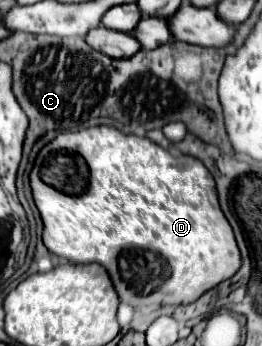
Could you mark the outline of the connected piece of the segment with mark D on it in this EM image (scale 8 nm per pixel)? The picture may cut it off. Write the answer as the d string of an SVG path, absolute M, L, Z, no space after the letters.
M112 126L58 134L38 152L30 186L44 222L44 246L74 264L104 266L120 300L130 306L190 304L240 268L240 252L220 210L212 174L198 158L176 156L148 138L128 136Z

